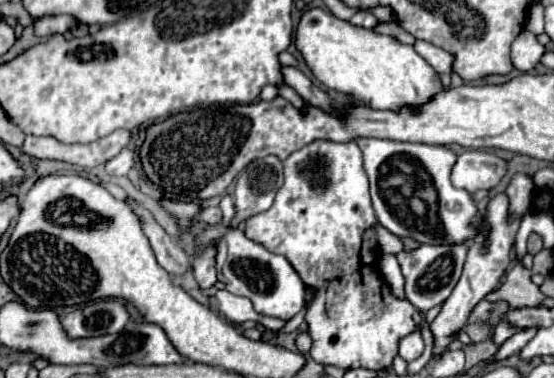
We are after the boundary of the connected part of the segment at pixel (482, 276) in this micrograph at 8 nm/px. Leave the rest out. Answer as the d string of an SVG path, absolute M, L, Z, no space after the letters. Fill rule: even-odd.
M495 195L489 205L487 205L487 213L485 213L485 221L489 223L489 247L483 247L483 237L479 235L471 247L469 247L469 253L467 253L467 261L465 261L465 269L463 269L463 275L459 279L459 283L455 285L453 293L447 297L447 301L443 303L439 315L431 321L429 329L433 333L433 355L443 355L449 345L453 341L457 341L457 333L465 327L473 307L489 293L497 287L499 283L499 277L503 275L503 271L509 267L509 259L511 259L511 247L515 243L515 233L519 229L519 221L513 221L513 223L507 223L507 205L509 205L509 199L507 195Z

